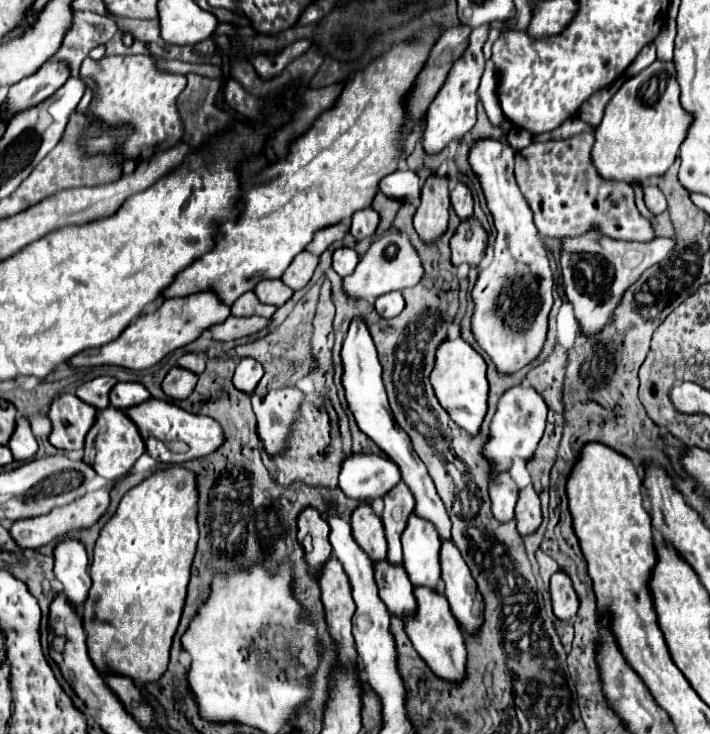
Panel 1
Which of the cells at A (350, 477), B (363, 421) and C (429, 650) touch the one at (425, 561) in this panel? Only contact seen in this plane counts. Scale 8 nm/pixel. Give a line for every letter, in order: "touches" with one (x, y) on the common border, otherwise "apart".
A: apart
B: touches (428, 520)
C: touches (427, 586)

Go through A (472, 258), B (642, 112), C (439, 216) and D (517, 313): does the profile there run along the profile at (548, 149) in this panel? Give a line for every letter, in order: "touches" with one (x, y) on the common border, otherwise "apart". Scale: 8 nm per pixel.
A: apart
B: touches (596, 169)
C: apart
D: touches (525, 199)

